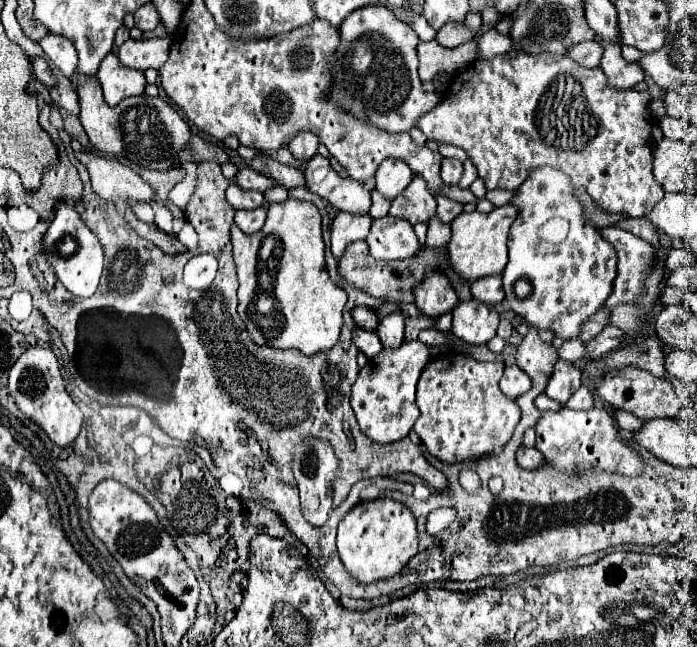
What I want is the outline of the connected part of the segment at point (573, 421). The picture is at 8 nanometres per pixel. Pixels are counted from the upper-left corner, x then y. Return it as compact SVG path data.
M564 406L558 412L544 412L536 424L536 448L544 454L548 464L554 464L562 472L600 466L604 470L616 470L626 476L638 476L644 470L642 458L620 440L614 418L612 414L604 412L604 408L570 410Z

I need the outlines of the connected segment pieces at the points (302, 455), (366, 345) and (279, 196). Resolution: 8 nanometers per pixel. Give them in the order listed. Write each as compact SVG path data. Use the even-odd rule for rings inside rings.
M310 434L302 436L302 440L294 446L292 472L300 488L300 502L302 502L304 518L316 526L324 524L332 510L332 480L336 478L336 472L338 472L338 460L334 456L334 448L324 438L316 438Z
M356 328L354 330L354 338L352 338L358 346L360 352L364 352L368 358L374 358L384 346L380 344L380 338L376 336L376 332L370 332L370 330L362 330L362 328Z
M276 185L267 191L264 197L269 203L284 202L288 197L288 191L284 187Z

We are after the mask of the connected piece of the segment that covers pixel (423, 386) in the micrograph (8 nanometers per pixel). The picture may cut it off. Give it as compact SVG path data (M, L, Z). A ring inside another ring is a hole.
M458 352L434 356L424 366L416 392L420 416L414 432L432 456L444 462L474 460L494 452L512 438L520 420L520 408L516 400L500 392L498 380L502 372L504 362L478 362Z

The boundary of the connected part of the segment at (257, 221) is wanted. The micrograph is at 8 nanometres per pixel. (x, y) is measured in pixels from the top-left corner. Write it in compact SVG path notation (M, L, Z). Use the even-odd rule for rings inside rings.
M264 208L238 210L234 222L240 226L240 230L244 234L254 234L254 232L258 232L264 226L264 222L266 222L266 210Z

